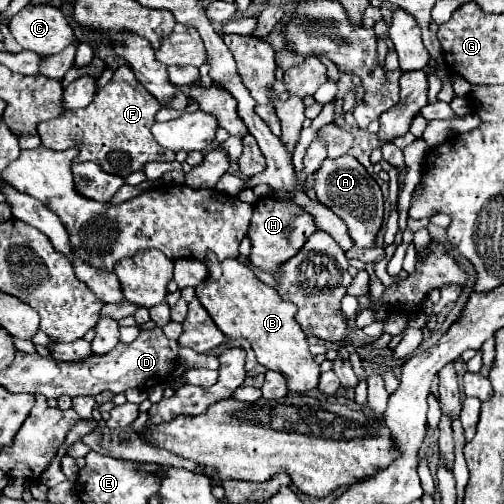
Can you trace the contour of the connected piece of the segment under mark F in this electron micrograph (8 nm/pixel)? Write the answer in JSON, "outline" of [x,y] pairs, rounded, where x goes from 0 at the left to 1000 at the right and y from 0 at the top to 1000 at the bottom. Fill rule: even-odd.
{"outline":[[[254,129],[226,141],[226,153],[210,173],[198,173],[179,208],[167,216],[143,216],[123,224],[123,232],[87,240],[75,248],[83,288],[95,296],[155,296],[151,319],[187,319],[210,343],[254,351],[258,343],[282,335],[298,319],[345,319],[349,304],[313,288],[298,264],[310,224],[321,208],[290,185],[286,169],[266,153]]]}

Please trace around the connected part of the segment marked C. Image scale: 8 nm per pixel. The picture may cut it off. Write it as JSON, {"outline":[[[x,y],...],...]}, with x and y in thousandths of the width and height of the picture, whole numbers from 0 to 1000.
{"outline":[[[111,10],[48,14],[20,42],[20,65],[44,97],[67,101],[79,113],[111,109],[131,93],[151,93],[159,85]]]}

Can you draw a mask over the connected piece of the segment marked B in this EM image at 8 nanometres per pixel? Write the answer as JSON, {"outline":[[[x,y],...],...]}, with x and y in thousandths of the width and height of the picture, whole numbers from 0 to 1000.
{"outline":[[[417,498],[409,506],[413,550],[389,569],[389,593],[417,621],[433,653],[452,673],[488,673],[516,724],[552,736],[567,748],[575,776],[619,776],[631,764],[635,728],[611,696],[611,673],[595,645],[583,637],[587,609],[563,597],[540,569],[524,565],[492,530],[468,514],[433,518]]]}

